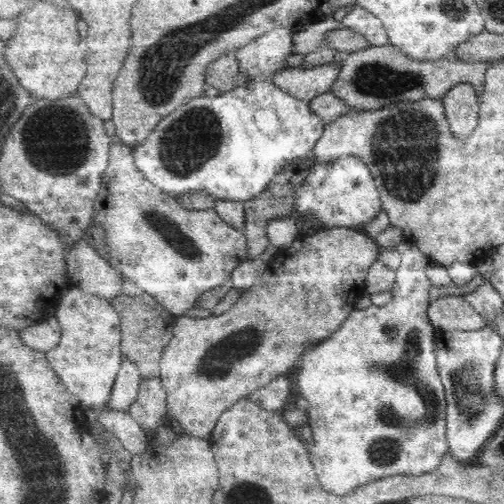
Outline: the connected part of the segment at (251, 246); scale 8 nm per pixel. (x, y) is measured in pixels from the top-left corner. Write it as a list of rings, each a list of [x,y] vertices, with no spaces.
[[[310,154],[308,158],[302,158],[298,160],[298,163],[293,163],[288,167],[285,167],[277,176],[270,182],[268,188],[259,194],[256,198],[249,201],[244,201],[244,228],[243,234],[248,241],[248,254],[247,260],[256,260],[260,258],[266,248],[270,246],[270,239],[268,239],[267,224],[278,217],[288,217],[293,212],[295,207],[295,190],[303,183],[306,182],[308,174],[310,174],[310,166],[314,164],[314,154]]]

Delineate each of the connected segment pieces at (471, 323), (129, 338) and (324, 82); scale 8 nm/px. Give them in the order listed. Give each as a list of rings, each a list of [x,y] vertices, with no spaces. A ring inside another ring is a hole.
[[[446,295],[429,304],[427,315],[436,332],[441,330],[480,330],[488,319],[462,296]]]
[[[117,270],[118,273],[120,273],[120,276],[122,278],[122,292],[120,292],[120,294],[118,294],[118,296],[116,296],[116,298],[114,298],[114,300],[111,300],[111,305],[114,307],[114,310],[118,313],[118,316],[120,317],[121,323],[120,323],[120,328],[121,328],[121,351],[123,356],[127,356],[130,360],[132,360],[132,362],[134,364],[136,364],[137,369],[140,371],[141,374],[141,379],[156,379],[159,378],[160,376],[160,361],[161,361],[161,356],[163,355],[165,346],[170,342],[170,339],[173,337],[173,326],[174,323],[176,322],[177,317],[173,314],[170,314],[169,310],[166,310],[166,308],[164,308],[162,305],[160,305],[160,303],[158,301],[156,301],[156,299],[154,299],[154,297],[150,296],[150,294],[144,292],[144,290],[142,290],[141,288],[138,288],[137,284],[134,284],[133,282],[130,282],[128,278],[125,278],[125,276],[123,276],[121,274],[121,272],[119,272],[119,270]]]
[[[334,62],[314,68],[290,67],[276,71],[272,82],[292,97],[310,102],[315,96],[331,90],[341,66]]]

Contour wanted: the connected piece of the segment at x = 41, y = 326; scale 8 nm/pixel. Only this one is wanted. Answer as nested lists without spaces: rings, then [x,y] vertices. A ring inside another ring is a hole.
[[[50,314],[34,326],[28,326],[28,328],[18,331],[18,335],[28,347],[47,353],[52,350],[52,347],[59,344],[61,326],[57,317]]]

